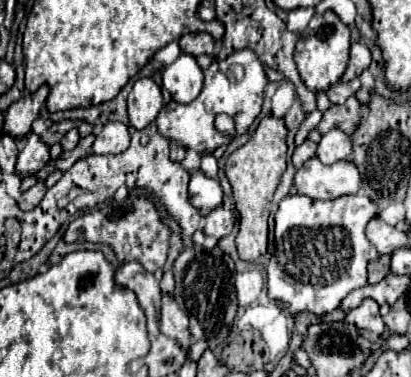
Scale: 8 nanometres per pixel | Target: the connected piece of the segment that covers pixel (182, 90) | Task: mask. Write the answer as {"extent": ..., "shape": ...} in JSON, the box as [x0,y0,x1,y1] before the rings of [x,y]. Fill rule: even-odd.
{"extent":[163,54,203,104],"shape":[[[181,54],[173,64],[165,66],[163,88],[171,94],[171,98],[179,104],[193,102],[203,86],[203,72],[193,56]]]}

